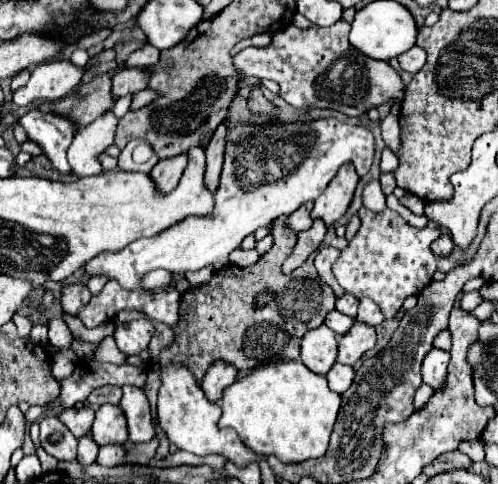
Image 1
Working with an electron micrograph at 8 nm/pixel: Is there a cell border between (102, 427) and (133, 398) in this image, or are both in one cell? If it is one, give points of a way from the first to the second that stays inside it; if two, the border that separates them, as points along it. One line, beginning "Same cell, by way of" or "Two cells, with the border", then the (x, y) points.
Two cells, with the border (119, 405), (122, 408), (122, 411), (124, 412), (124, 415), (127, 419), (128, 440)

